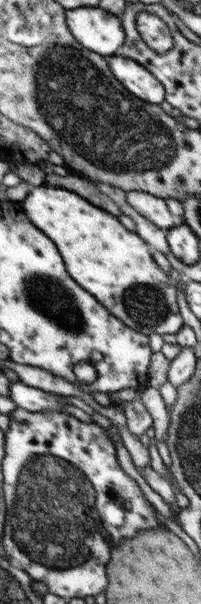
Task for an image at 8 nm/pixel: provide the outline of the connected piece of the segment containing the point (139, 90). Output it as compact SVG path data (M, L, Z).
M112 56L109 66L113 66L113 74L117 74L120 83L123 82L137 98L154 105L161 104L167 98L163 83L156 78L147 68L137 63L135 59L120 56Z

